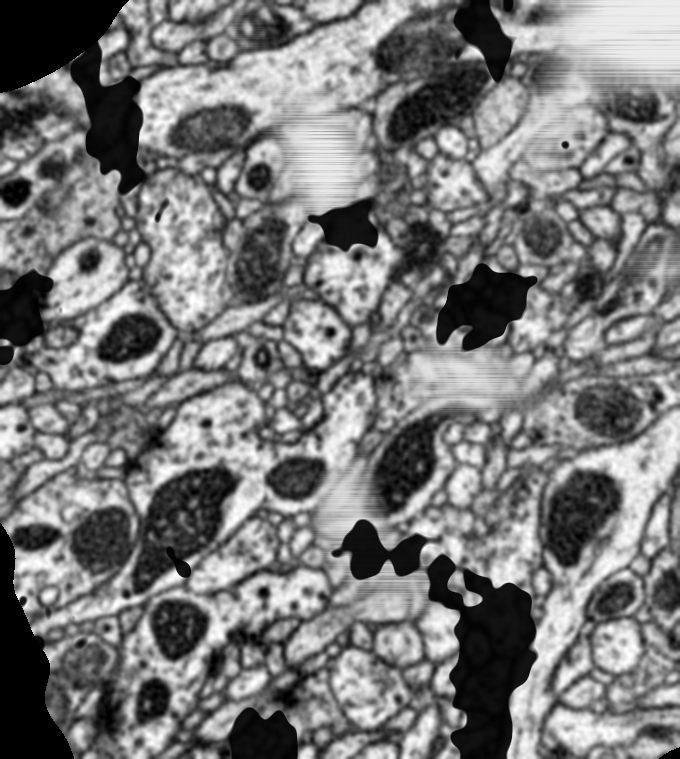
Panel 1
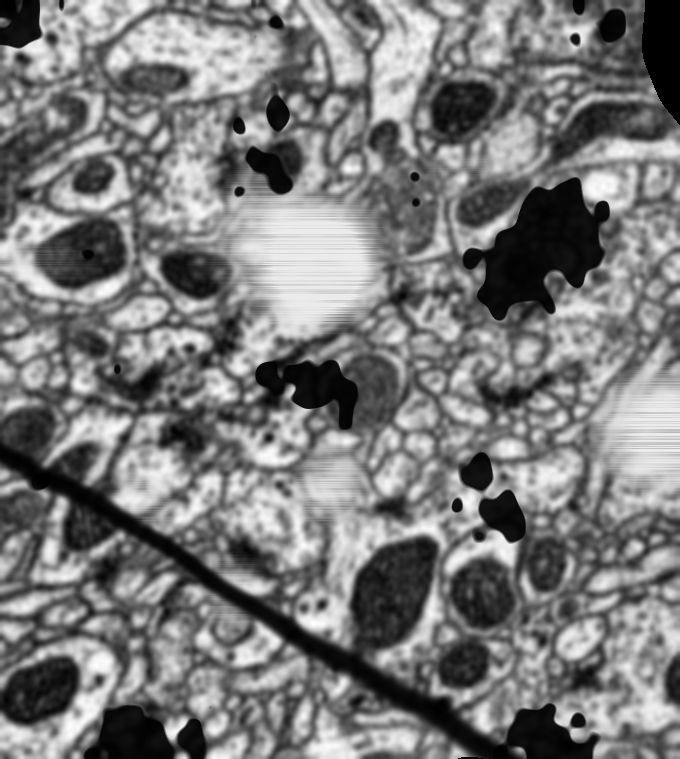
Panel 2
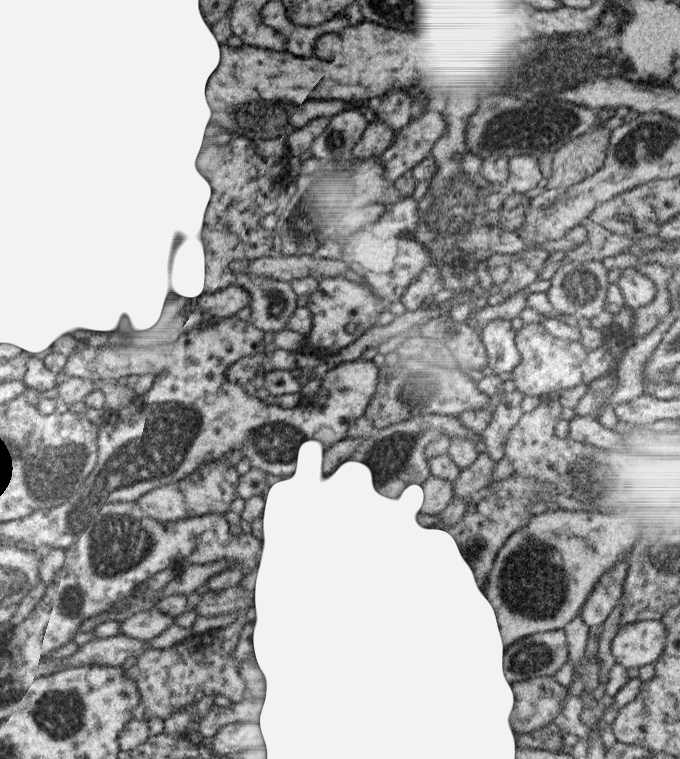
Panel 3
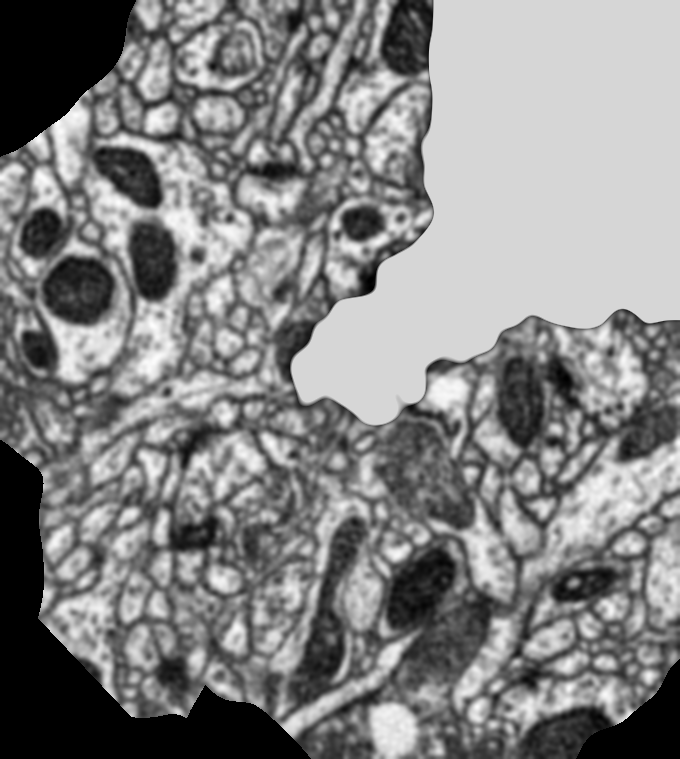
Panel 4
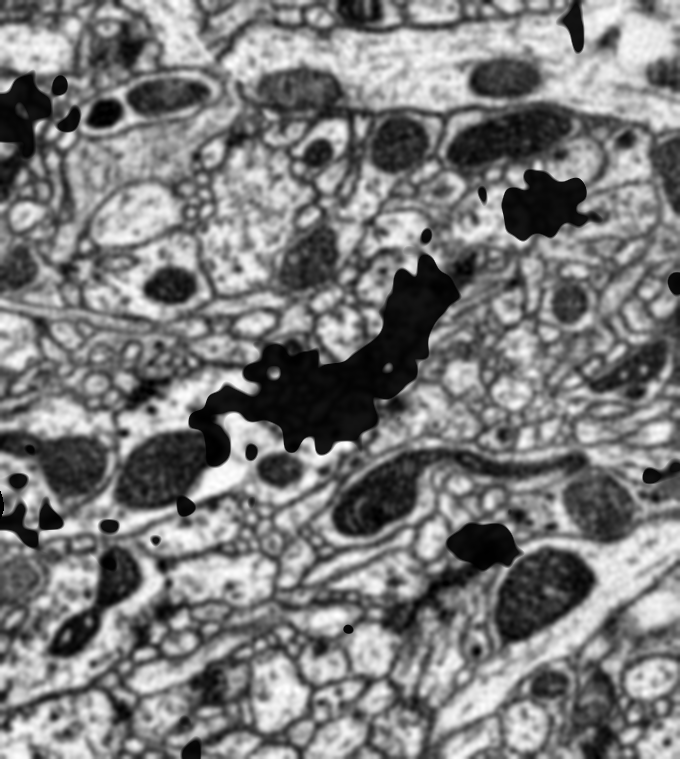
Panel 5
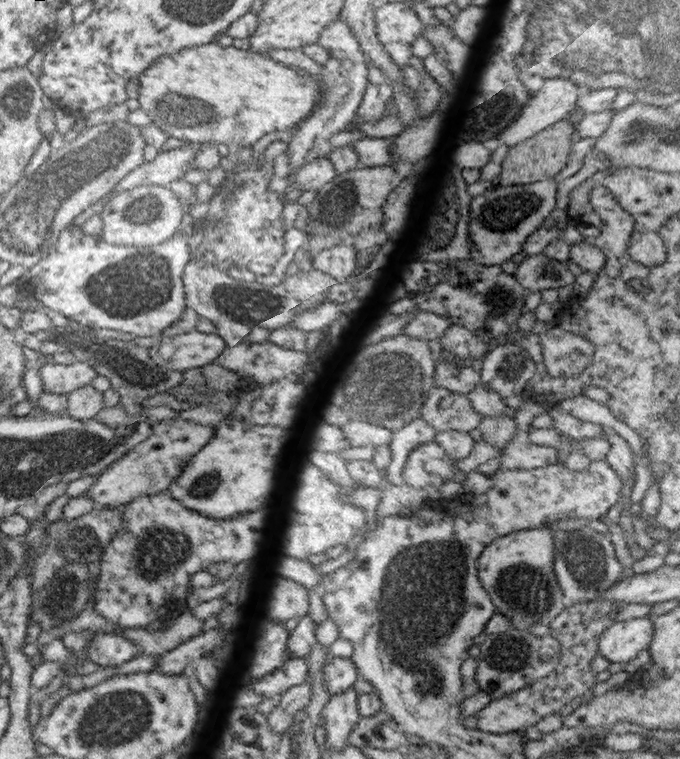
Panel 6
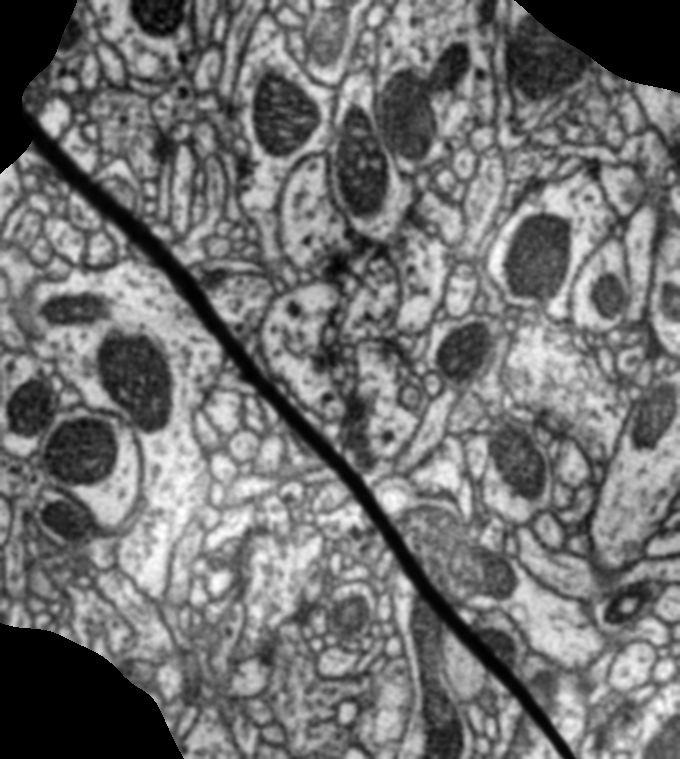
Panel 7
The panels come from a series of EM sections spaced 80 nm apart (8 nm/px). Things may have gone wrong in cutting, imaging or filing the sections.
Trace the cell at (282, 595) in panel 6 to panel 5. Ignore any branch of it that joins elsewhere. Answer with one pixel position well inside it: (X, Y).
(322, 662)

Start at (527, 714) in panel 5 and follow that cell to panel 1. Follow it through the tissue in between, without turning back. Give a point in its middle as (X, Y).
(616, 646)

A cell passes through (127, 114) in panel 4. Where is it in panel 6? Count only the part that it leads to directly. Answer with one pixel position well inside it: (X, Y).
(341, 714)

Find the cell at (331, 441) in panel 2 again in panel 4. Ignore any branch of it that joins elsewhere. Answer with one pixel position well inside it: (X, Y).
(309, 270)

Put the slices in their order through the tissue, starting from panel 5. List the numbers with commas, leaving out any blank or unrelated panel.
5, 1, 3, 4, 7, 2, 6

